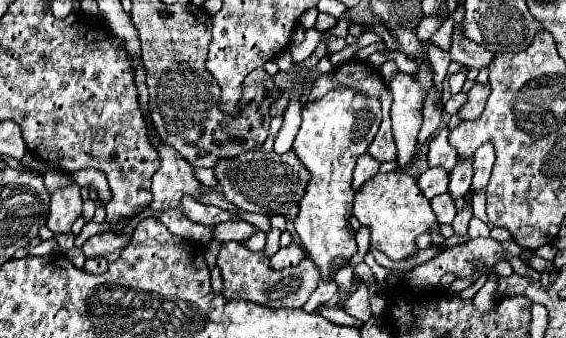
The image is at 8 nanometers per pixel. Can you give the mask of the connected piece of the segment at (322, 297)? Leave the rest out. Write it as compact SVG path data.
M320 280L318 286L316 286L316 290L310 294L308 302L304 304L304 310L306 310L306 312L314 312L320 304L326 304L326 302L330 300L330 296L335 294L337 290L338 287L336 283L334 283L334 280L332 280L332 282Z

